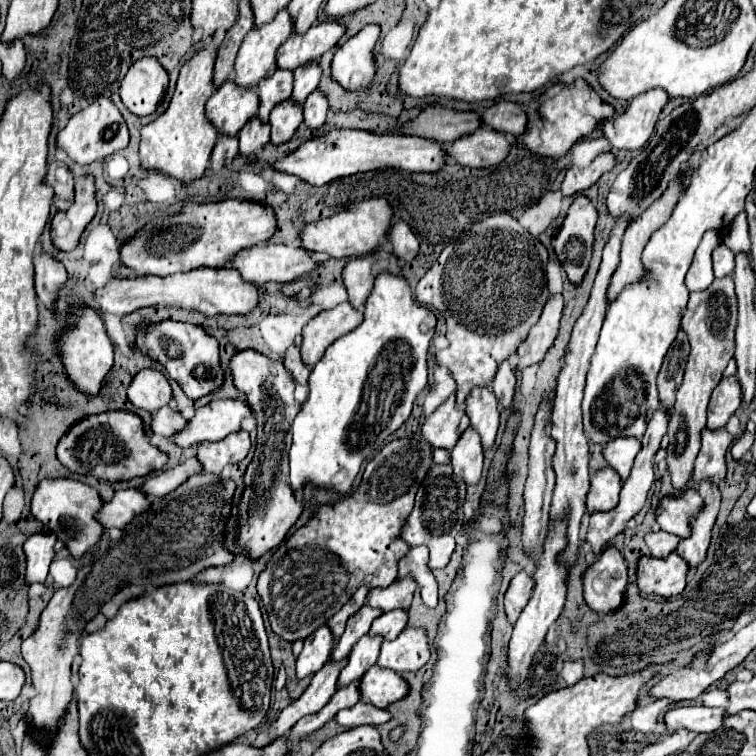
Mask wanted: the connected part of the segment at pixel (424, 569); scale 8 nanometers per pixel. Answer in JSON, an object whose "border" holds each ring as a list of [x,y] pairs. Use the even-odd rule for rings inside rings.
{"border":[[[411,547],[409,553],[399,561],[399,577],[411,575],[417,581],[417,587],[421,589],[423,603],[427,607],[437,607],[437,581],[427,565],[429,553],[425,547]]]}

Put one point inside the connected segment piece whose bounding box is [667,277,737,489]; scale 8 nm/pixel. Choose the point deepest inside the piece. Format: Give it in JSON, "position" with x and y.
{"position":[711,317]}

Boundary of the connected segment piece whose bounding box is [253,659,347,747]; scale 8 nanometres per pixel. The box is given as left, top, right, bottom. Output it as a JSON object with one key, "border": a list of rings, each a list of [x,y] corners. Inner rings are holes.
{"border":[[[329,659],[311,679],[309,687],[305,689],[305,693],[295,699],[291,705],[287,705],[279,717],[265,729],[265,731],[259,731],[253,745],[255,747],[265,747],[269,745],[273,739],[285,735],[287,731],[291,731],[291,727],[305,715],[311,715],[311,713],[317,713],[331,697],[333,693],[337,691],[337,677],[341,673],[341,669],[347,665],[347,659],[343,661],[333,661]]]}

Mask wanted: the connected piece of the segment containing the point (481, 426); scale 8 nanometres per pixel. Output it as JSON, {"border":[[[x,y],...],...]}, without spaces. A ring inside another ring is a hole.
{"border":[[[477,387],[465,399],[467,415],[471,419],[471,427],[479,431],[483,439],[483,449],[489,449],[495,443],[495,435],[499,429],[499,409],[497,399],[491,387]]]}

